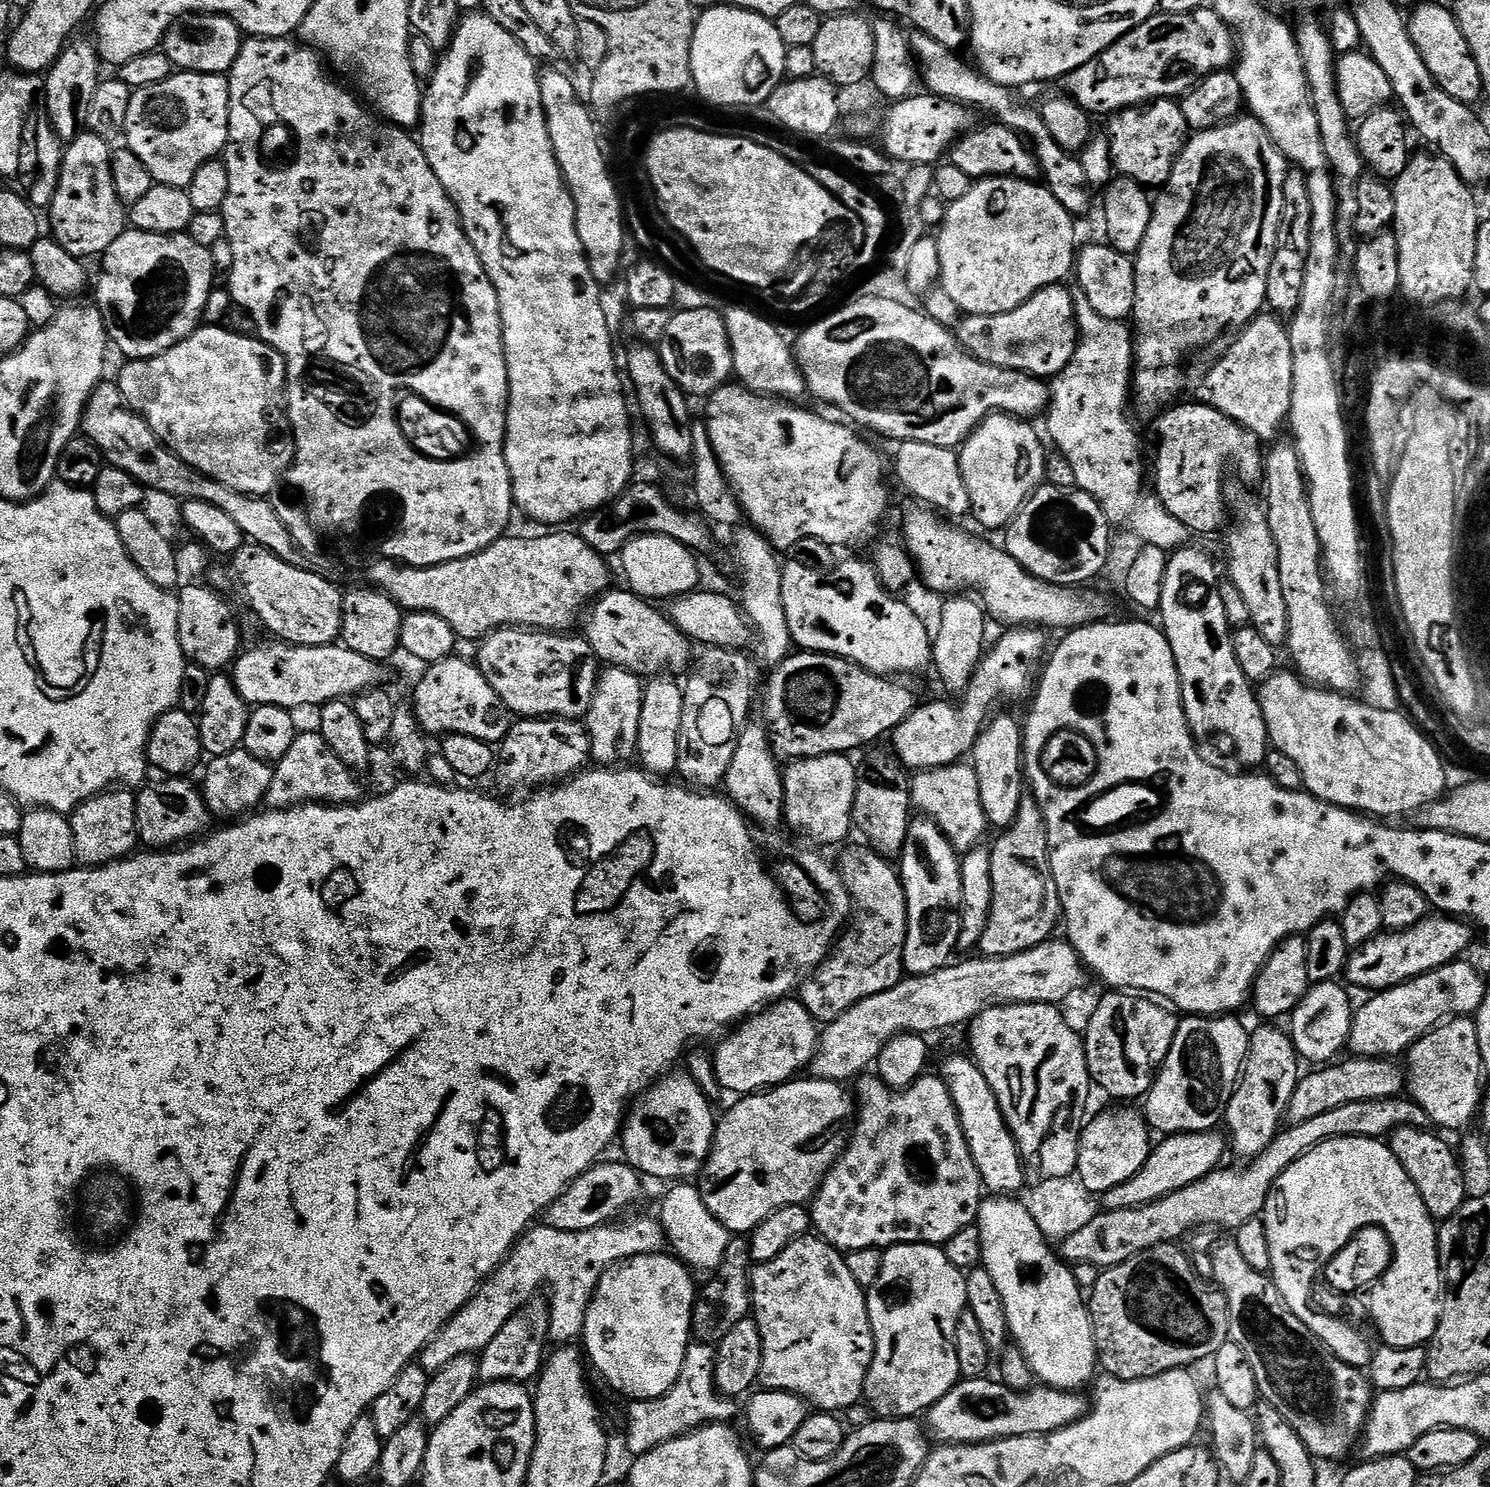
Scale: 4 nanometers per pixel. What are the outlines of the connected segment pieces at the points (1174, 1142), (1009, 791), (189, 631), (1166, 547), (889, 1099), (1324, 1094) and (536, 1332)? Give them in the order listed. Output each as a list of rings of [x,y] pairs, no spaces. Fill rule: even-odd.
[[[1220,1130],[1177,1132],[1165,1135],[1161,1140],[1164,1141],[1161,1144],[1159,1141],[1153,1147],[1142,1170],[1138,1170],[1138,1174],[1134,1174],[1134,1178],[1122,1182],[1122,1186],[1114,1186],[1114,1190],[1105,1192],[1099,1197],[1098,1204],[1103,1211],[1130,1210],[1166,1198],[1186,1186],[1198,1182],[1203,1176],[1209,1176],[1211,1172],[1217,1171],[1222,1164],[1220,1159],[1224,1156],[1224,1148],[1226,1152],[1226,1136]]]
[[[1010,716],[993,717],[980,733],[970,753],[970,763],[976,769],[980,797],[989,825],[997,830],[1008,829],[1016,820],[1022,795],[1020,788],[1020,763],[1025,763],[1026,752],[1023,729]]]
[[[201,583],[202,585],[186,584],[178,592],[180,645],[185,657],[191,663],[202,666],[210,674],[219,673],[235,661],[242,648],[240,645],[240,624],[236,621],[236,612],[220,597],[223,595],[217,589],[205,586],[203,583]]]
[[[1073,285],[1069,292],[1074,302],[1077,346],[1070,363],[1049,383],[1049,406],[1046,410],[1048,434],[1056,443],[1055,449],[1066,457],[1073,467],[1077,489],[1090,494],[1098,502],[1109,524],[1136,534],[1143,545],[1157,546],[1163,552],[1171,553],[1177,548],[1189,545],[1194,534],[1166,510],[1164,503],[1155,493],[1144,488],[1138,436],[1128,416],[1135,363],[1133,331],[1123,321],[1106,319],[1102,314],[1098,314],[1098,310],[1090,305],[1086,292],[1079,285]]]
[[[864,1074],[855,1081],[854,1087],[856,1087],[856,1090],[854,1089],[855,1095],[858,1097],[858,1119],[860,1118],[860,1121],[857,1122],[856,1129],[851,1129],[847,1147],[841,1153],[836,1164],[830,1169],[823,1182],[821,1182],[819,1191],[810,1201],[812,1228],[823,1239],[827,1240],[833,1248],[849,1253],[863,1248],[887,1250],[893,1244],[935,1244],[943,1246],[950,1238],[954,1238],[954,1234],[958,1234],[958,1230],[973,1227],[976,1223],[976,1211],[980,1209],[982,1199],[980,1175],[976,1173],[974,1158],[964,1144],[960,1119],[956,1117],[956,1107],[950,1098],[950,1090],[944,1085],[943,1079],[936,1074],[933,1074],[933,1076],[925,1074],[908,1088],[901,1088],[897,1091],[895,1088],[887,1088],[880,1081],[879,1076]]]
[[[1370,1056],[1347,1059],[1329,1063],[1323,1070],[1312,1070],[1301,1075],[1296,1081],[1296,1089],[1288,1103],[1286,1120],[1289,1125],[1306,1122],[1309,1118],[1315,1118],[1317,1114],[1326,1114],[1326,1110],[1338,1110],[1338,1106],[1346,1106],[1350,1102],[1390,1098],[1400,1096],[1405,1091],[1405,1073],[1401,1065],[1399,1068],[1391,1059]]]
[[[533,1298],[527,1304],[523,1304],[510,1318],[510,1322],[506,1322],[506,1326],[502,1326],[502,1330],[498,1330],[498,1334],[494,1338],[490,1338],[490,1342],[484,1347],[483,1352],[479,1353],[479,1379],[485,1384],[494,1384],[498,1380],[507,1380],[509,1384],[527,1385],[529,1382],[535,1381],[539,1377],[540,1369],[544,1366],[546,1359],[544,1347],[548,1344],[548,1327],[553,1327],[553,1324],[552,1313],[545,1301],[543,1304],[540,1298]]]

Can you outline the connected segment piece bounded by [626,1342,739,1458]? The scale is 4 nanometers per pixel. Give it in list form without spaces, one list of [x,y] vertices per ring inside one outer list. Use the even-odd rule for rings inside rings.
[[[689,1343],[678,1382],[662,1398],[637,1400],[629,1403],[626,1446],[631,1457],[641,1456],[658,1445],[684,1436],[710,1423],[729,1423],[738,1414],[735,1399],[723,1397],[713,1382],[716,1369],[716,1351],[713,1345]]]

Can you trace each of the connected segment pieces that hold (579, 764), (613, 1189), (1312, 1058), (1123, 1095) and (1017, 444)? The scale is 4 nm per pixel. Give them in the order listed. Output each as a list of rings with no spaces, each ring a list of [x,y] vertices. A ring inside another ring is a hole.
[[[546,716],[540,719],[517,719],[506,738],[498,745],[494,777],[504,788],[539,790],[555,786],[589,767],[592,743],[588,729],[579,719]]]
[[[626,1162],[596,1164],[572,1181],[567,1190],[548,1207],[542,1217],[543,1223],[554,1230],[566,1230],[567,1232],[581,1232],[605,1227],[619,1221],[623,1217],[620,1215],[631,1204],[639,1202],[640,1183],[642,1183],[640,1173]]]
[[[1328,980],[1324,984],[1311,985],[1306,995],[1296,1003],[1295,1010],[1290,1013],[1292,1045],[1296,1047],[1297,1057],[1301,1061],[1307,1061],[1309,1065],[1327,1065],[1341,1055],[1340,1051],[1345,1051],[1348,1034],[1352,1029],[1354,1004],[1348,1001],[1349,989],[1341,984],[1336,980]]]
[[[1112,990],[1104,995],[1108,996],[1097,1002],[1088,1020],[1088,1036],[1086,1032],[1083,1037],[1088,1072],[1093,1085],[1109,1092],[1116,1099],[1113,1101],[1136,1102],[1132,1100],[1147,1097],[1151,1090],[1154,1073],[1163,1064],[1174,1042],[1178,1020],[1167,1007],[1151,999],[1123,990]]]
[[[993,414],[975,425],[976,433],[965,439],[958,455],[962,478],[972,503],[970,516],[984,528],[1007,529],[1020,508],[1045,483],[1046,451],[1027,419]]]

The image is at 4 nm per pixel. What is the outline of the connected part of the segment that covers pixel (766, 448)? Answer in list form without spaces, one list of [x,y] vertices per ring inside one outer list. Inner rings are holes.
[[[729,382],[707,397],[708,420],[706,419],[708,437],[716,451],[716,457],[720,460],[720,465],[724,468],[726,478],[732,483],[732,489],[736,491],[736,496],[740,500],[740,507],[747,523],[762,533],[773,548],[783,550],[783,548],[792,548],[795,544],[803,542],[807,536],[813,536],[816,540],[821,540],[824,544],[864,544],[875,541],[878,536],[876,527],[880,524],[880,519],[888,512],[888,488],[884,485],[884,464],[880,461],[880,456],[859,436],[855,427],[847,423],[835,424],[832,420],[827,420],[824,416],[819,416],[816,412],[811,412],[808,408],[796,408],[795,403],[785,402],[779,398],[765,398],[754,395],[748,388],[741,386],[736,382]],[[750,407],[756,411],[756,424],[732,424],[732,415],[736,408],[744,412]]]

